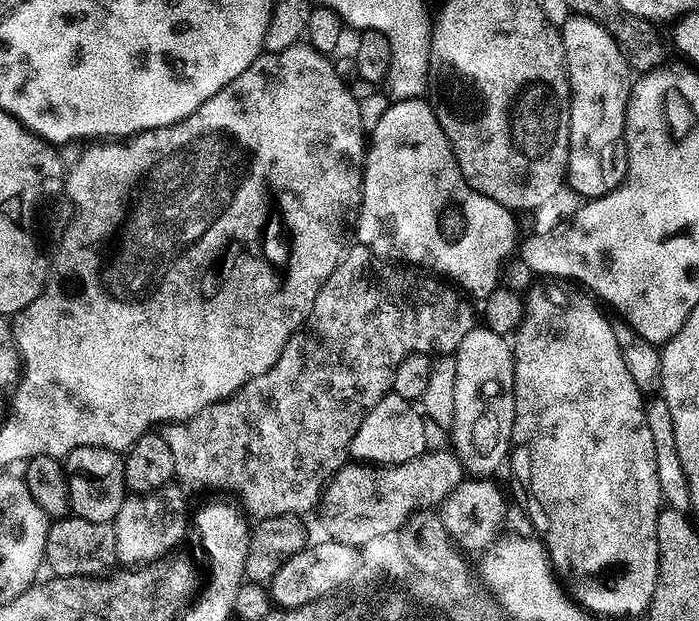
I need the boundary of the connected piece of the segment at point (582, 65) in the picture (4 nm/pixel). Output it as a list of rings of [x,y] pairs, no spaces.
[[[575,14],[560,28],[558,39],[564,54],[564,70],[568,74],[568,171],[567,187],[572,187],[580,198],[595,198],[604,195],[610,181],[604,177],[604,155],[612,148],[612,143],[622,136],[622,109],[626,104],[626,93],[630,88],[628,76],[629,61],[621,52],[620,44],[598,22]]]

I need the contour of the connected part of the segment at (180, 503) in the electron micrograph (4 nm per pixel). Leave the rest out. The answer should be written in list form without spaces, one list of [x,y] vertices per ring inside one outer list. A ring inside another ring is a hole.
[[[165,486],[152,492],[132,494],[124,499],[116,519],[111,523],[116,539],[116,558],[121,565],[139,566],[161,559],[183,538],[184,527],[190,524],[190,508],[188,512],[188,504],[179,490],[176,486]]]

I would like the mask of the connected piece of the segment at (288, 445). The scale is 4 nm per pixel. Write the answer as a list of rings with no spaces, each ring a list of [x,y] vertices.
[[[349,247],[345,251],[338,266],[334,266],[334,274],[330,274],[330,278],[326,278],[326,282],[322,282],[322,290],[318,290],[318,298],[314,298],[314,306],[310,310],[306,322],[289,338],[286,346],[282,346],[282,354],[278,354],[278,362],[274,362],[274,366],[270,366],[270,370],[266,370],[266,374],[258,374],[258,378],[246,382],[246,386],[242,386],[233,396],[227,396],[225,400],[219,400],[216,404],[206,406],[206,410],[194,414],[189,420],[177,420],[174,424],[163,425],[162,435],[166,446],[170,448],[170,455],[176,471],[175,479],[181,480],[181,482],[179,481],[181,485],[189,484],[192,488],[209,488],[212,492],[229,492],[230,495],[240,499],[238,501],[239,507],[249,517],[256,520],[305,514],[304,512],[310,511],[311,508],[313,511],[324,491],[325,483],[331,480],[338,469],[349,463],[352,439],[358,426],[364,421],[364,416],[381,398],[389,395],[394,370],[398,366],[398,362],[415,352],[425,354],[433,354],[432,352],[455,353],[462,338],[466,334],[470,334],[470,330],[474,326],[472,308],[467,304],[469,301],[455,287],[449,286],[431,275],[417,274],[404,266],[389,266],[385,261],[373,256],[369,248],[355,247]]]

